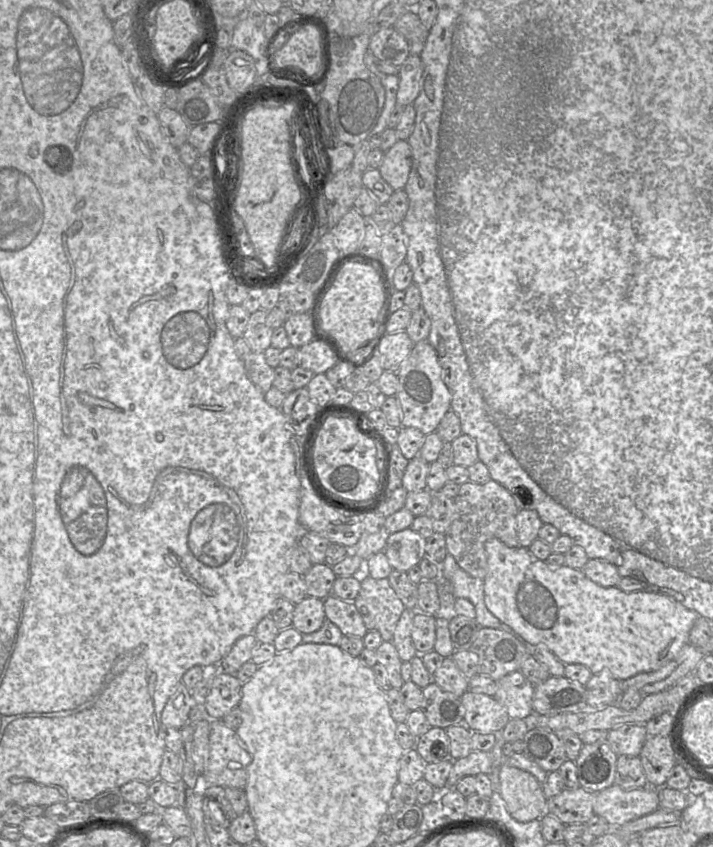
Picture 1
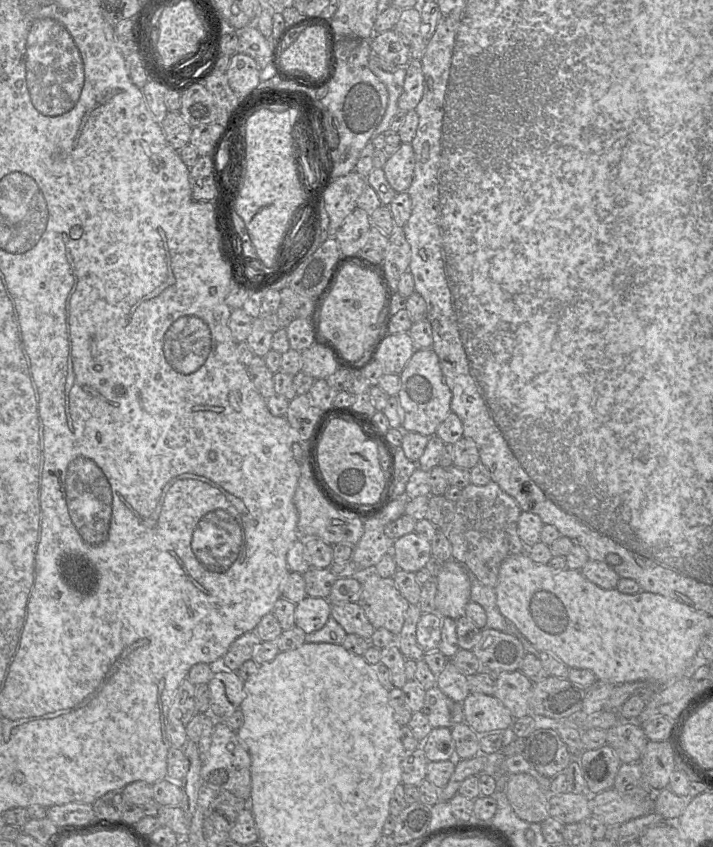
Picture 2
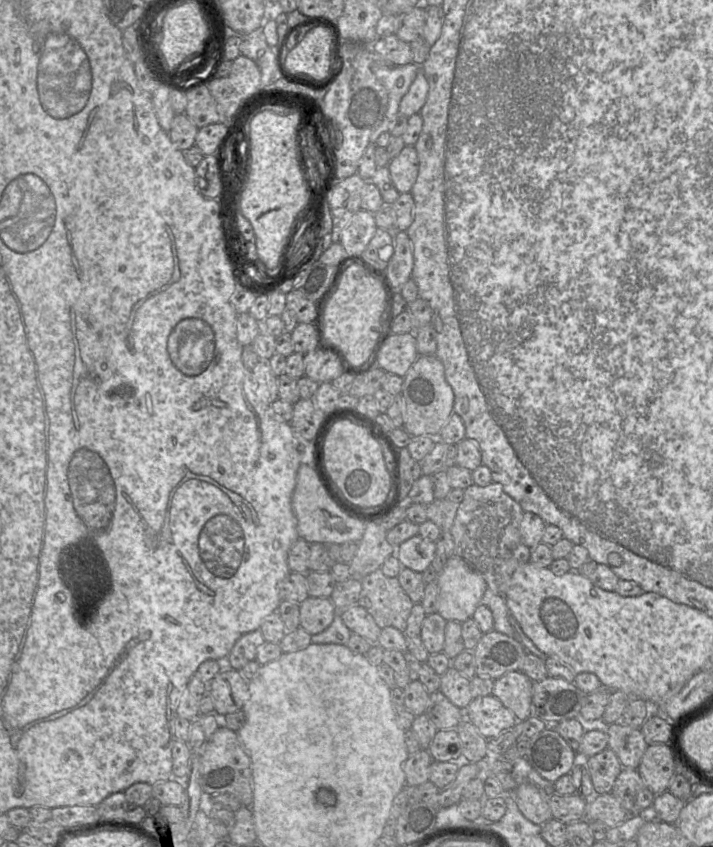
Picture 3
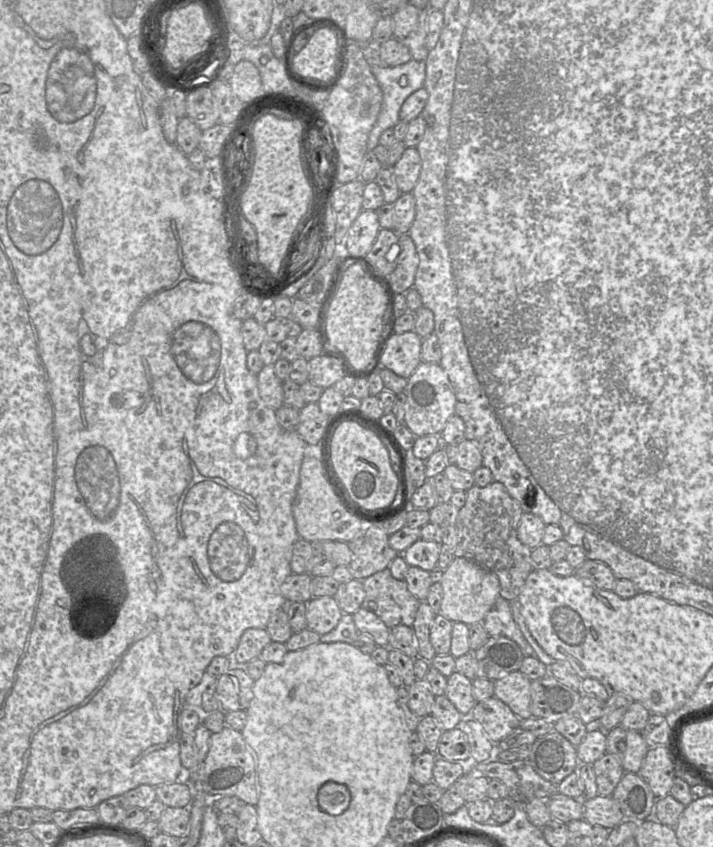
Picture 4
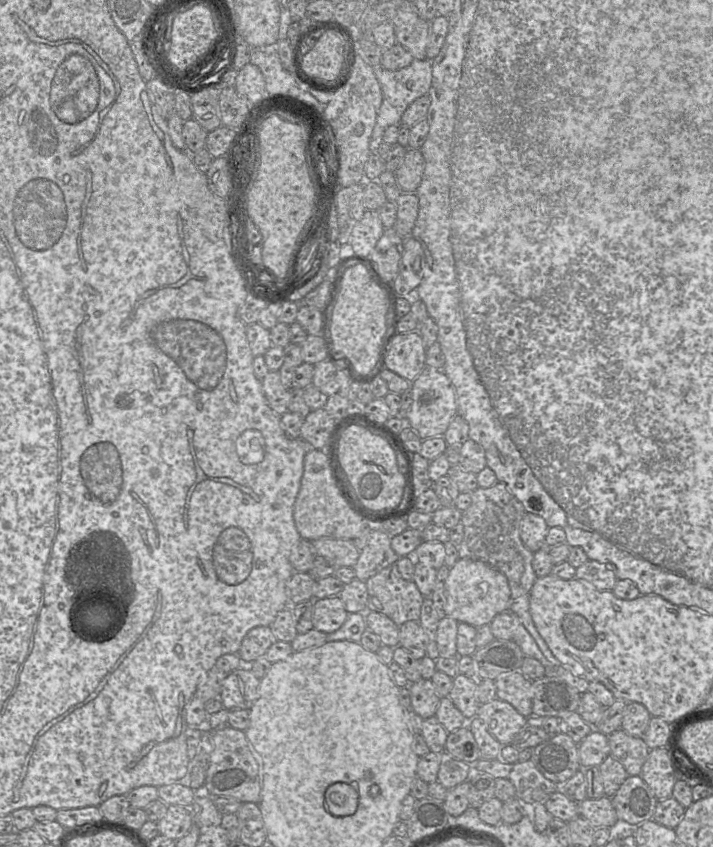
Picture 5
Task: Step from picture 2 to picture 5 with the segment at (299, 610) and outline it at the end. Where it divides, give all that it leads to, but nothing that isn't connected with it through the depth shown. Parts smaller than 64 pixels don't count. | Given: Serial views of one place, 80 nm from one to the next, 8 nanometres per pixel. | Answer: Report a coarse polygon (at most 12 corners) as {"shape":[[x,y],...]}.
{"shape":[[340,596],[315,599],[313,629],[330,634],[346,621]]}

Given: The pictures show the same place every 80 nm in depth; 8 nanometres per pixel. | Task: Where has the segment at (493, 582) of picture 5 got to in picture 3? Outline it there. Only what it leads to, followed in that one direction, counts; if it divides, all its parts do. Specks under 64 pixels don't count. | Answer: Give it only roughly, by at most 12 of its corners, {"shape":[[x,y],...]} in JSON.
{"shape":[[458,555],[438,578],[438,613],[473,617],[488,586]]}

